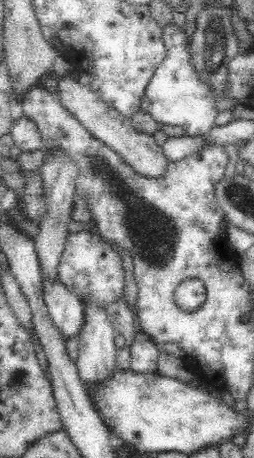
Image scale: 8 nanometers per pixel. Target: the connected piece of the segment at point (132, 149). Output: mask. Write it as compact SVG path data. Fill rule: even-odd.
M59 77L57 93L54 94L58 95L60 103L90 131L90 134L114 149L126 161L126 164L138 171L140 175L156 178L164 174L168 159L162 147L154 140L154 135L134 129L130 123L130 117L118 113L114 107L102 102L89 85L70 77Z

